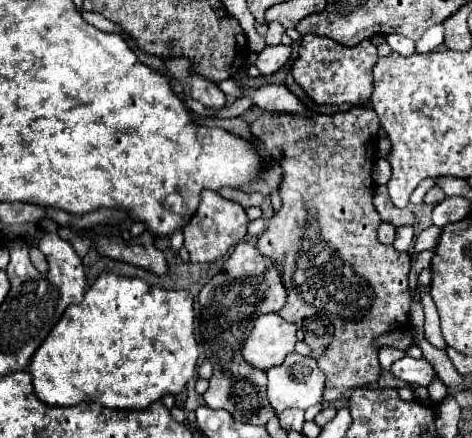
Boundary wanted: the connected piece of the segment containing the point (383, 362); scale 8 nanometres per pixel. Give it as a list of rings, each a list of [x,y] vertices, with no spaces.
[[[382,346],[380,352],[378,352],[378,360],[380,360],[380,366],[384,370],[388,370],[388,366],[402,356],[404,356],[404,350],[396,350],[396,348],[390,348],[390,346]]]

